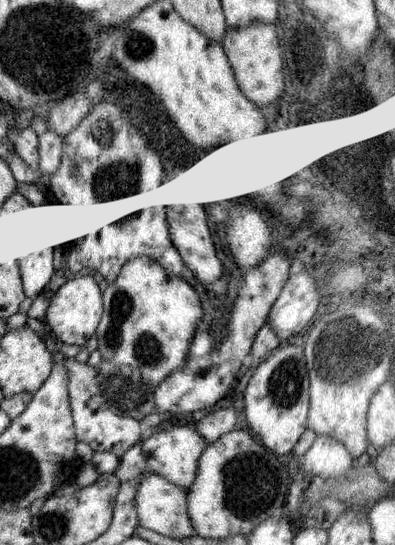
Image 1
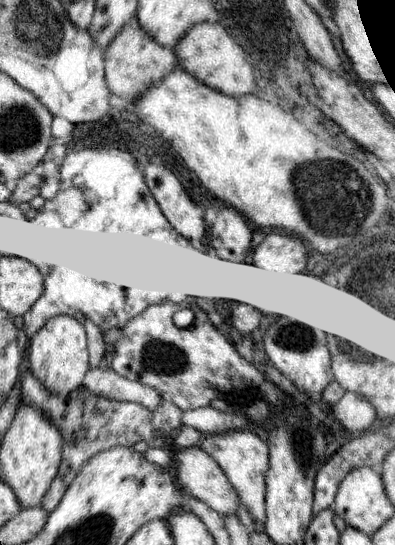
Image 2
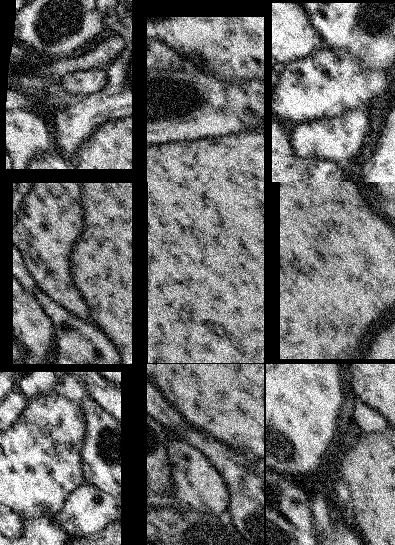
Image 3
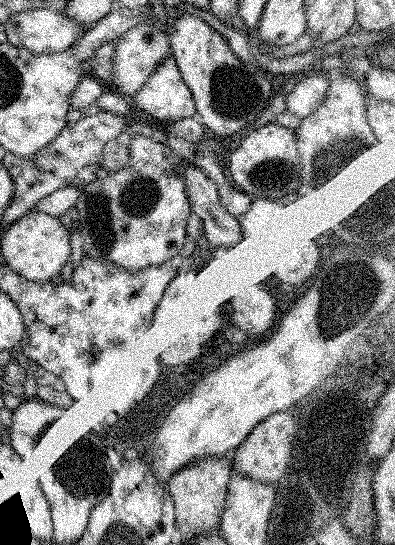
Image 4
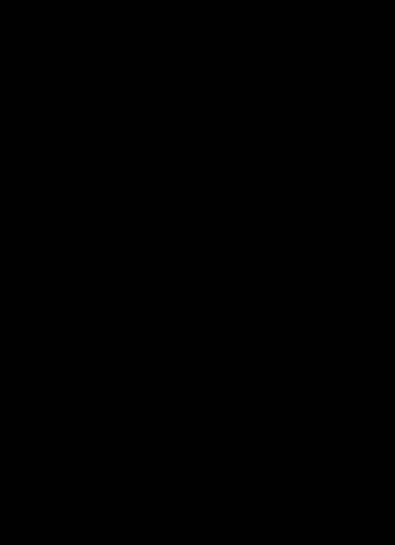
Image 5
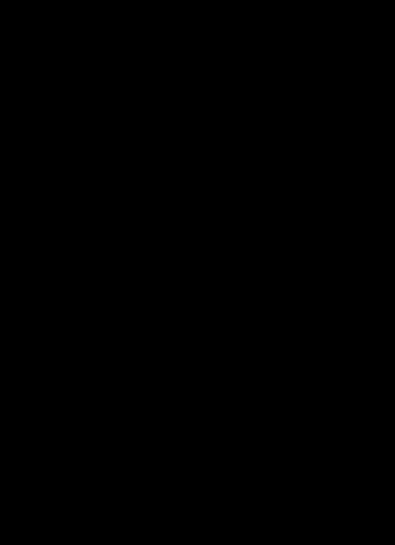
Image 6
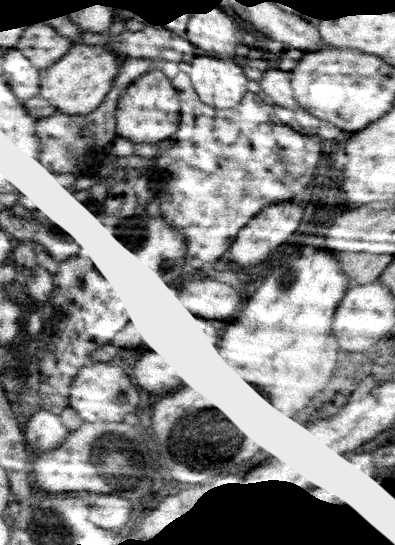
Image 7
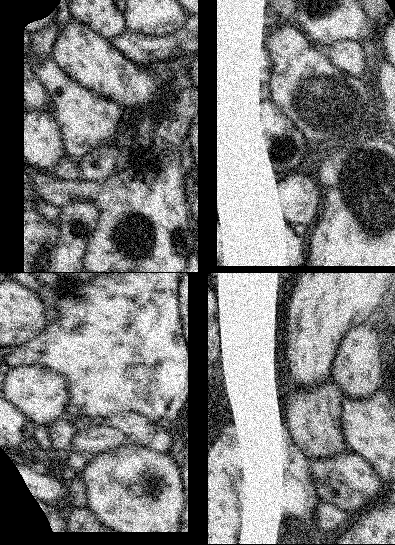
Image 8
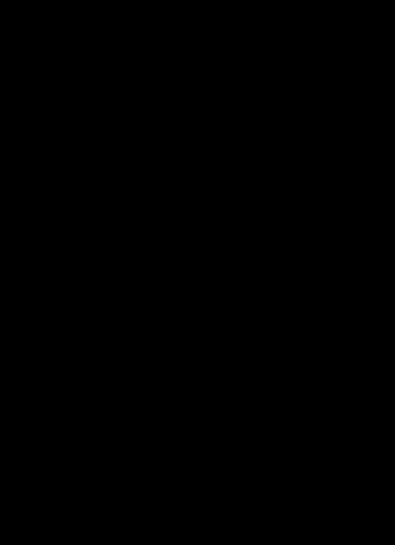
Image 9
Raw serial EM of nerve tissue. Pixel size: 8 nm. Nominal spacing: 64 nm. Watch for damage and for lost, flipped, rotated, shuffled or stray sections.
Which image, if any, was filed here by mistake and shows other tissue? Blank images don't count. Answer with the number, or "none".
3

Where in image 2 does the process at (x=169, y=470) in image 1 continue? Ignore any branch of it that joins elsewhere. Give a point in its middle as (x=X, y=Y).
(x=241, y=458)

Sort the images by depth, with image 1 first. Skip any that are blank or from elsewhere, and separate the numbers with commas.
1, 4, 2, 8, 7

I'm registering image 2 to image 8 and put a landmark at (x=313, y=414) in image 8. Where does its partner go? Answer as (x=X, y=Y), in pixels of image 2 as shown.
(x=141, y=77)

